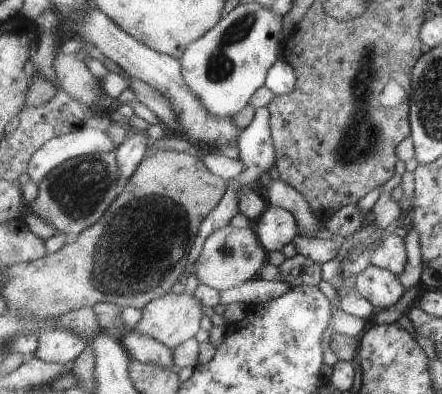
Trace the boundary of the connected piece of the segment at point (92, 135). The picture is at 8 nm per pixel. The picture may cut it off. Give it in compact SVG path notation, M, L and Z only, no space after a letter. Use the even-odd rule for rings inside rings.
M86 127L82 131L46 143L32 159L29 174L31 180L39 186L56 167L72 158L101 152L118 152L120 147L108 131Z

